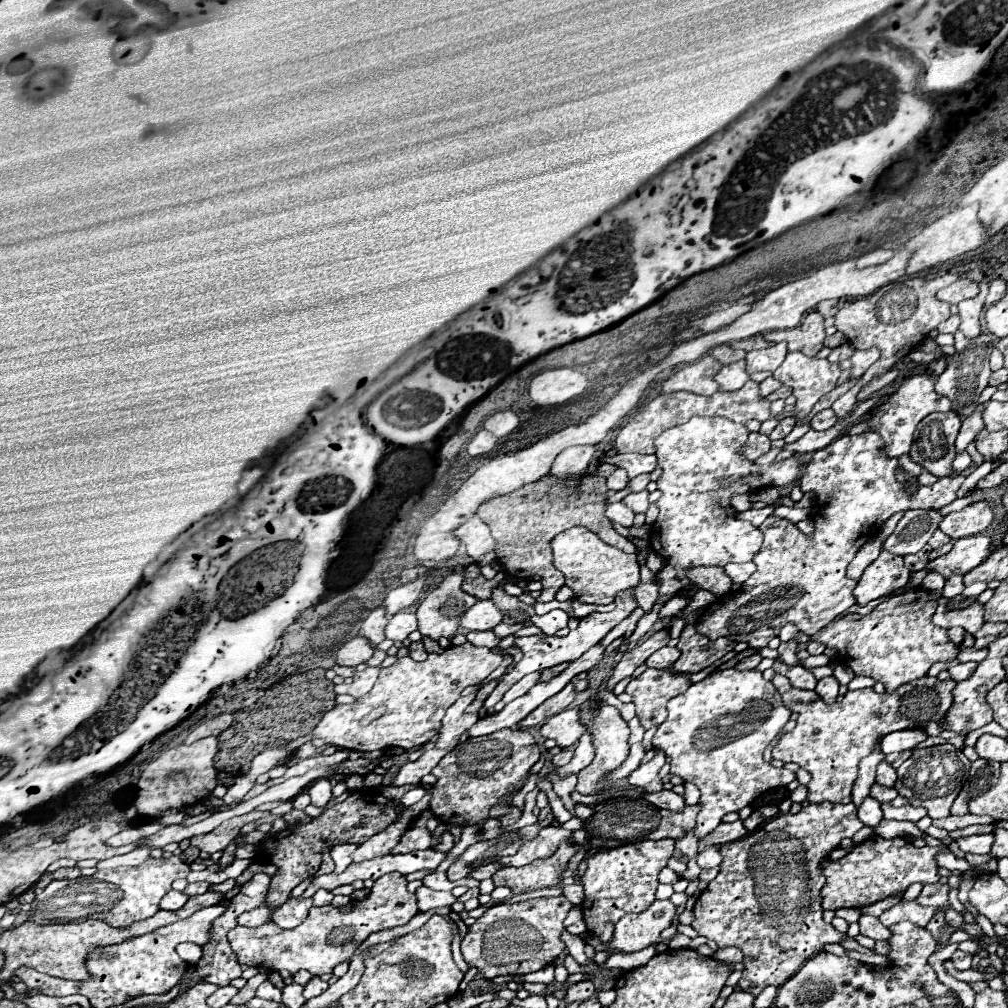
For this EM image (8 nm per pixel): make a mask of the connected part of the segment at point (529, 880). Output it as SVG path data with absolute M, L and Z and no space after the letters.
M563 840L551 858L535 860L523 868L499 868L493 874L493 882L495 886L509 886L513 894L523 892L527 888L557 886L561 882L561 872L565 870L569 858L579 850L583 850L581 844Z

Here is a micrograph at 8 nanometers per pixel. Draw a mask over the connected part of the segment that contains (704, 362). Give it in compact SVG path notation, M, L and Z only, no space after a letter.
M705 354L699 360L679 368L673 376L669 376L661 386L661 394L685 390L693 394L711 396L719 390L719 384L715 382L715 374L719 368L721 364L715 358L711 358L711 354Z

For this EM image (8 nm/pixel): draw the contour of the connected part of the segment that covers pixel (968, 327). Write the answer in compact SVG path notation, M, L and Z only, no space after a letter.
M981 282L981 292L971 298L971 300L963 300L959 302L959 316L961 316L961 326L959 330L969 338L977 338L981 334L981 312L983 312L983 304L985 304L985 296L989 292L989 284Z

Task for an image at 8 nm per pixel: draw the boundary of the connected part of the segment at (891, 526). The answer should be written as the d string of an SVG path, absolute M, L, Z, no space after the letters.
M902 511L893 514L893 516L883 524L876 536L869 540L869 542L855 554L855 558L851 560L851 564L849 564L849 568L847 568L847 576L849 576L849 578L855 578L855 580L861 578L863 570L879 556L879 552L882 551L883 542L896 528L898 521L903 515L904 512Z

